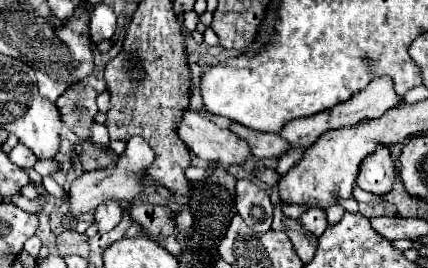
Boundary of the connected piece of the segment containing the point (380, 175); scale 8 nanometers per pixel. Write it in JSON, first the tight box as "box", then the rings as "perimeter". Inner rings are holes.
{"box":[357,145,395,195],"perimeter":[[[377,145],[377,149],[361,163],[357,185],[363,191],[385,195],[393,189],[393,183],[395,183],[395,163],[391,159],[389,147]]]}

